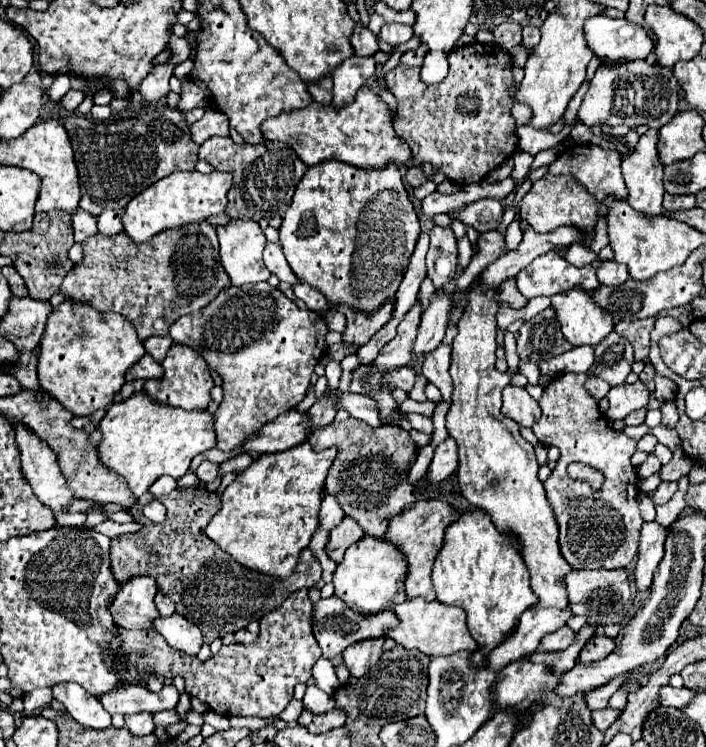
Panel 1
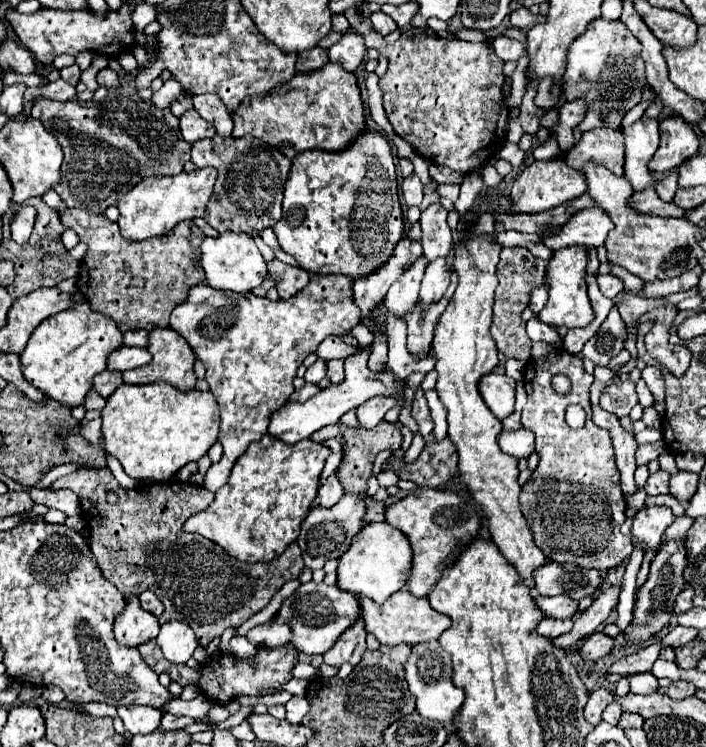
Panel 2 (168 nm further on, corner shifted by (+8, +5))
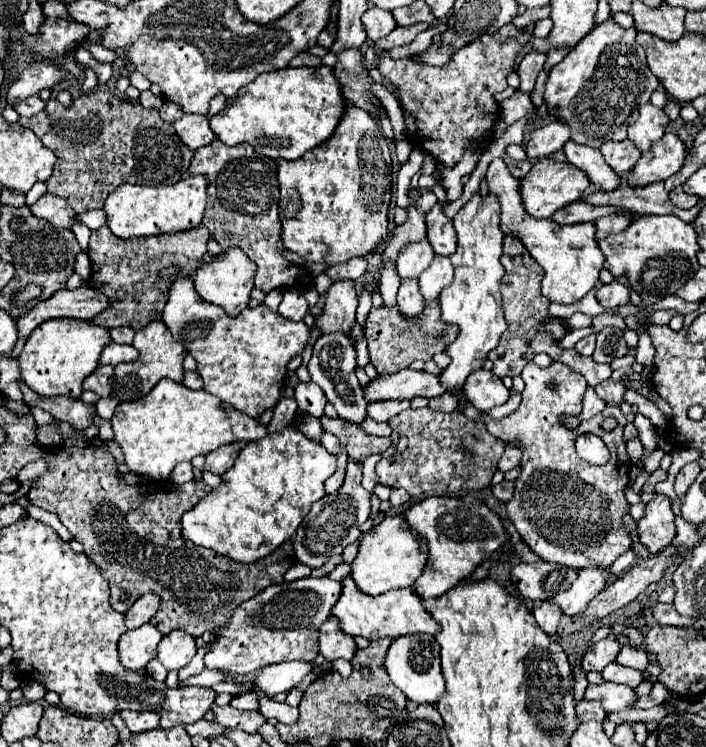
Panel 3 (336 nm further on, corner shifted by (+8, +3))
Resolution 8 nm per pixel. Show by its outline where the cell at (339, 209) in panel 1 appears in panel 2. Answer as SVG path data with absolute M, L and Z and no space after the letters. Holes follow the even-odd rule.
M366 128L358 134L350 146L338 152L306 150L292 160L290 174L284 186L284 216L274 226L274 234L284 252L296 258L296 262L312 274L344 274L360 278L378 270L386 258L394 252L394 246L404 236L402 210L398 202L396 172L392 148L384 134Z

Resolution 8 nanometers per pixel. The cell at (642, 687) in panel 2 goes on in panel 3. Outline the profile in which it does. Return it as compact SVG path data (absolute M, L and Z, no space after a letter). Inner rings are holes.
M618 662L614 664L608 664L604 670L602 670L602 676L604 680L608 682L618 682L618 684L626 684L630 688L636 688L644 682L644 672L642 670L634 670L634 668L628 668L628 666L622 666Z

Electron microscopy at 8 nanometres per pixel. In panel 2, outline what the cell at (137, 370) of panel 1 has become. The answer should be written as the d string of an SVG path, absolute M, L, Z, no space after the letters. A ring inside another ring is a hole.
M120 346L108 356L108 370L130 370L140 368L150 362L150 352L146 348L132 348L132 346Z

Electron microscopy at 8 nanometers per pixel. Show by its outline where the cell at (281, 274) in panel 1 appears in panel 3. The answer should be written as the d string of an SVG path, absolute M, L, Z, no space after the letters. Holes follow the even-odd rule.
M284 290L284 300L282 304L278 306L278 312L286 318L292 318L292 320L302 320L304 314L308 312L308 302L302 294L302 290Z

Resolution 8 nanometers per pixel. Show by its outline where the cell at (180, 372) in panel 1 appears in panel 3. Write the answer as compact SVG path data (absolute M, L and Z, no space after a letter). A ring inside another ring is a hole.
M152 322L146 328L138 330L134 336L134 348L140 352L140 358L130 364L118 364L114 368L114 396L118 400L136 400L148 394L162 378L170 378L174 382L182 382L184 378L184 358L186 350L180 342L176 342L170 330L162 322Z

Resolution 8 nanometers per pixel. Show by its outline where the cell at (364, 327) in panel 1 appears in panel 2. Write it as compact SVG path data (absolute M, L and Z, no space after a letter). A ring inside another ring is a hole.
M404 236L398 242L388 262L384 262L376 272L362 276L354 282L354 300L362 310L362 322L366 322L372 310L378 304L382 304L386 290L402 276L402 270L406 270L406 266L414 262L414 258L418 258L420 254L422 254L420 242L414 242L414 254L412 254L412 240Z

